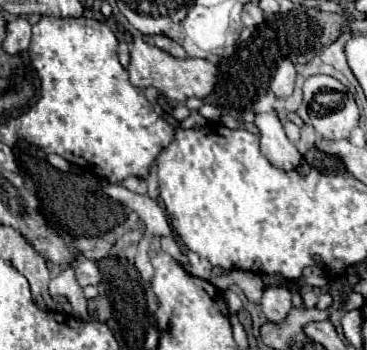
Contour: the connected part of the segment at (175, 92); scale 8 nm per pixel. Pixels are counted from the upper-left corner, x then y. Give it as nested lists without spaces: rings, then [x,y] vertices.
[[[133,39],[131,45],[131,61],[129,61],[129,81],[133,87],[147,89],[155,87],[159,93],[163,93],[167,99],[183,103],[189,97],[207,97],[213,91],[217,69],[213,63],[205,59],[175,59],[169,53],[161,51],[159,47],[147,45],[143,39]]]

